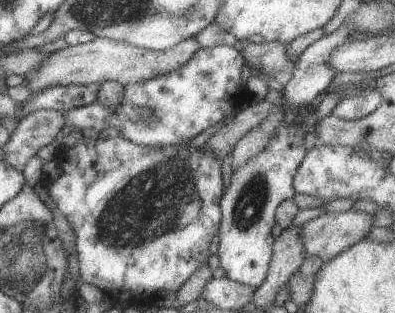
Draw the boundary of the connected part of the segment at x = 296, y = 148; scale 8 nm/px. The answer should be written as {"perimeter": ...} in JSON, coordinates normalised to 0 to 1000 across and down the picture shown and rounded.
{"perimeter":[[[711,387],[666,482],[610,534],[587,540],[582,588],[554,642],[559,706],[552,744],[557,853],[570,859],[580,891],[641,923],[671,898],[689,821],[694,760],[686,738],[699,716],[696,674],[716,642],[754,633],[744,565],[777,482],[772,435],[785,403],[775,387]]]}

